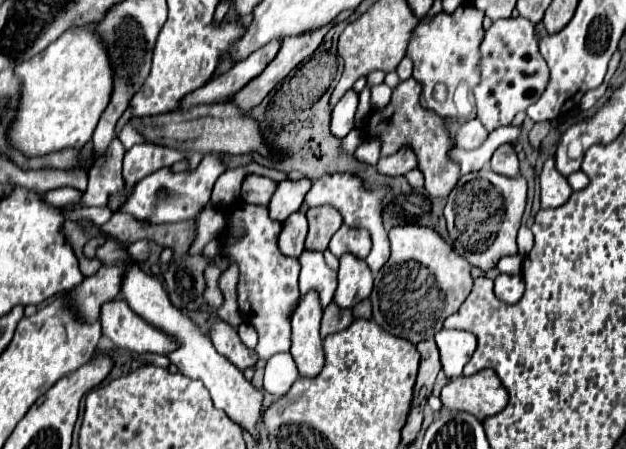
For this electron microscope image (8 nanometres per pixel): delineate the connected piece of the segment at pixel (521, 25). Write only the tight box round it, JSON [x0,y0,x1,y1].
[475,16,549,130]

